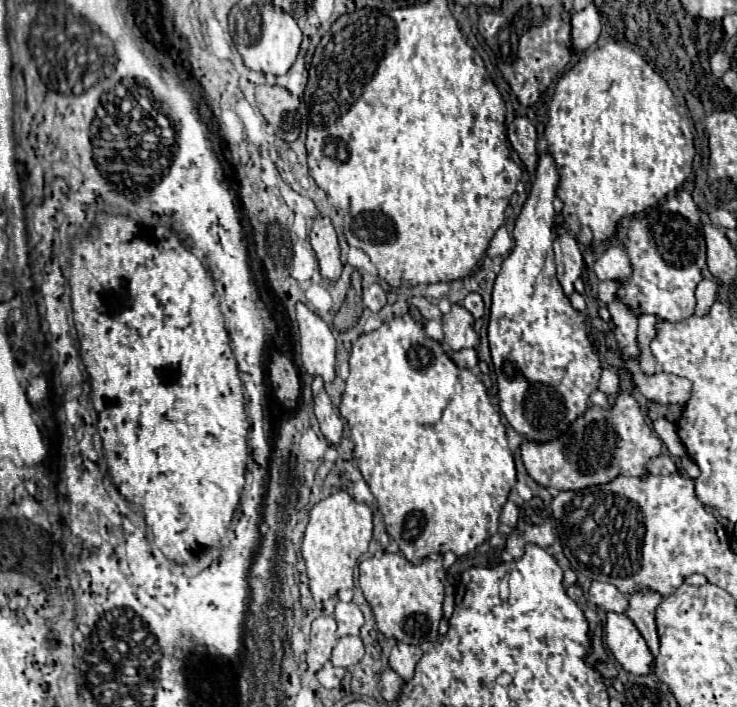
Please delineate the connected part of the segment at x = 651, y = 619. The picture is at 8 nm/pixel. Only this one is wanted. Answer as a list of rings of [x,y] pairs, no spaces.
[[[639,591],[639,593],[631,595],[629,611],[627,611],[627,617],[635,623],[635,627],[647,641],[647,647],[653,655],[653,669],[655,669],[655,657],[659,651],[659,637],[657,637],[657,629],[655,629],[655,609],[661,601],[663,601],[663,597],[659,593]]]

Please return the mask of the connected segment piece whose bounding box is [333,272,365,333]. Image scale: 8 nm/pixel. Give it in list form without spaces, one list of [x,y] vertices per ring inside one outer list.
[[[354,272],[351,275],[351,289],[347,293],[347,299],[345,303],[341,305],[339,313],[335,315],[333,319],[333,325],[337,331],[347,331],[351,327],[357,325],[361,313],[363,313],[363,301],[362,301],[362,276]]]

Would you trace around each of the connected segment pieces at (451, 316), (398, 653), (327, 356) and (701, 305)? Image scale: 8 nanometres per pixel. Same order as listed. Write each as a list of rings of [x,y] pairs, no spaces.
[[[453,305],[453,311],[443,315],[443,333],[445,333],[445,343],[453,349],[465,349],[465,347],[475,347],[479,343],[479,335],[473,329],[473,315],[461,307]]]
[[[397,643],[389,655],[389,665],[397,675],[403,677],[403,681],[409,681],[413,677],[415,665],[421,659],[421,649],[407,643]]]
[[[297,303],[297,321],[299,321],[299,331],[301,331],[301,359],[309,375],[319,375],[323,377],[325,383],[331,383],[335,379],[335,337],[327,323],[311,311],[307,305]]]
[[[703,279],[695,290],[695,315],[705,315],[717,299],[717,283],[713,279]]]

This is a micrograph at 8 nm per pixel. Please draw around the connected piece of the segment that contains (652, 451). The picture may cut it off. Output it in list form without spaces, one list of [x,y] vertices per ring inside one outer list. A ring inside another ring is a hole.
[[[621,393],[615,401],[615,407],[611,411],[601,407],[589,407],[583,417],[579,417],[569,431],[565,431],[559,439],[551,443],[529,443],[523,441],[521,455],[527,473],[543,487],[555,487],[559,491],[579,491],[591,485],[601,485],[617,475],[631,475],[631,477],[645,477],[647,475],[647,463],[649,459],[661,455],[661,439],[653,433],[653,429],[647,423],[645,413],[641,411],[639,403],[631,393]]]

